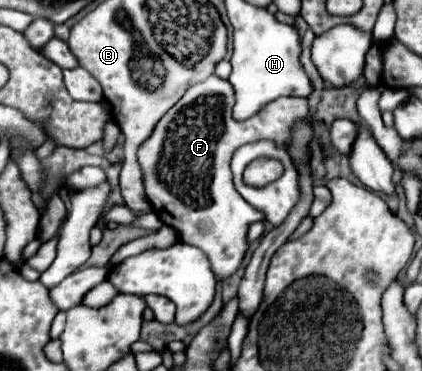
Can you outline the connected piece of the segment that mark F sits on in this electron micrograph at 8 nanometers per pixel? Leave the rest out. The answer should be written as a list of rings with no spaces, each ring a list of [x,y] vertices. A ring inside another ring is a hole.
[[[210,75],[184,93],[184,97],[158,121],[150,139],[138,149],[146,195],[154,213],[166,225],[174,227],[184,243],[206,253],[218,279],[226,279],[238,269],[248,247],[248,225],[264,219],[264,215],[248,205],[234,189],[230,171],[234,149],[260,139],[272,139],[278,147],[286,147],[294,121],[310,121],[308,103],[298,97],[278,97],[246,121],[236,121],[232,117],[234,103],[236,95],[230,81]]]

